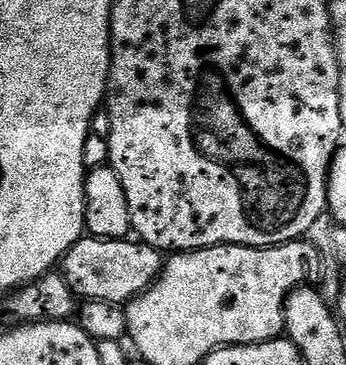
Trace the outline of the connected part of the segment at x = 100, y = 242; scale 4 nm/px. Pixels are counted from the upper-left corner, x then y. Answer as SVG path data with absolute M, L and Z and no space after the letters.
M80 239L62 260L62 274L73 295L127 305L144 294L160 275L161 252L142 242L127 239Z

